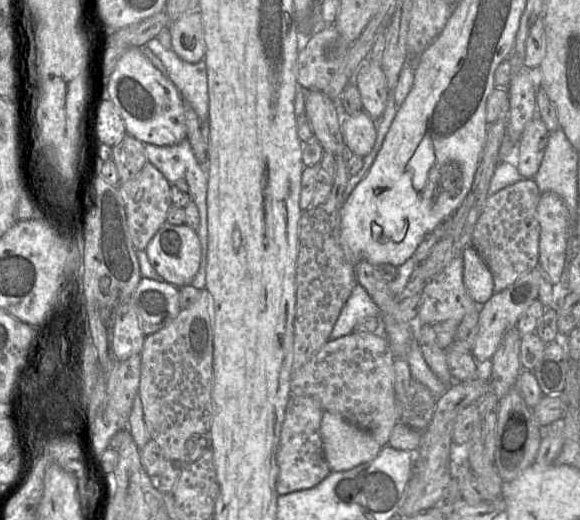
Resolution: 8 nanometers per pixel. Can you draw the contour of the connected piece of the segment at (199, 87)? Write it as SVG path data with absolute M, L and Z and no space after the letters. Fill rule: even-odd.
M156 37L146 45L162 61L167 77L193 107L201 122L209 121L208 74L204 59L197 63L186 62L172 49L165 49Z

